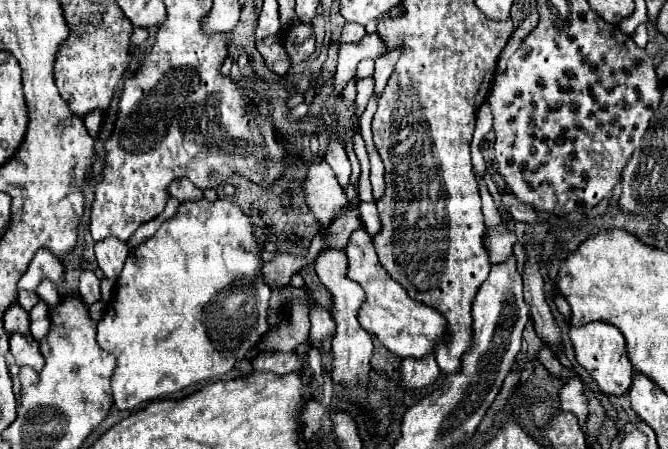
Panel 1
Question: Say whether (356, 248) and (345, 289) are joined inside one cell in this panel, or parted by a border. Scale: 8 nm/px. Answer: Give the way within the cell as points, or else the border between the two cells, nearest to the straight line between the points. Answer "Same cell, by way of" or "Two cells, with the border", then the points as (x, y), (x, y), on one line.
Two cells, with the border (344, 249), (348, 265), (348, 278), (360, 284), (365, 294), (364, 303), (360, 306), (358, 312), (358, 320), (360, 321), (360, 326), (371, 335)

